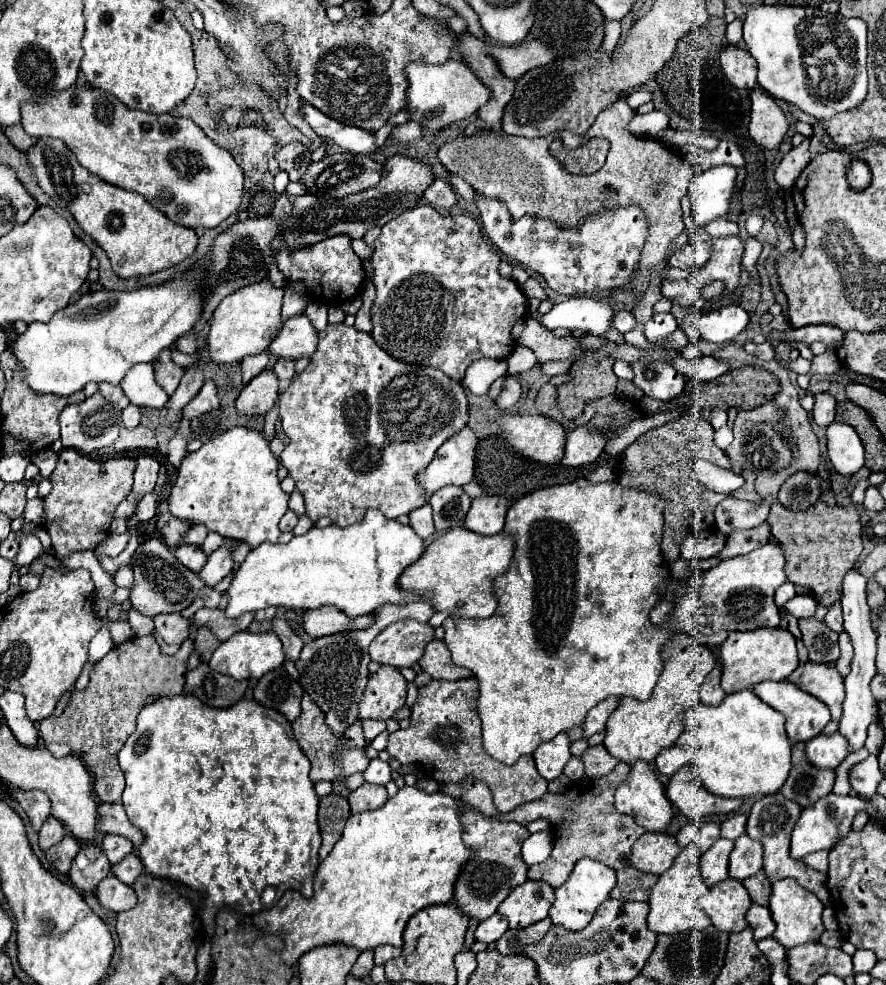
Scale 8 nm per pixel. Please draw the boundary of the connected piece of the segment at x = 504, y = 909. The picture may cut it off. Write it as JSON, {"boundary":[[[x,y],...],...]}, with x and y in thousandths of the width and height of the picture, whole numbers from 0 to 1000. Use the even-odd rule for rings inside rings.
{"boundary":[[[595,893],[570,912],[570,916],[563,922],[563,928],[572,932],[574,942],[595,942],[617,932],[624,914],[626,904],[620,897]]]}

